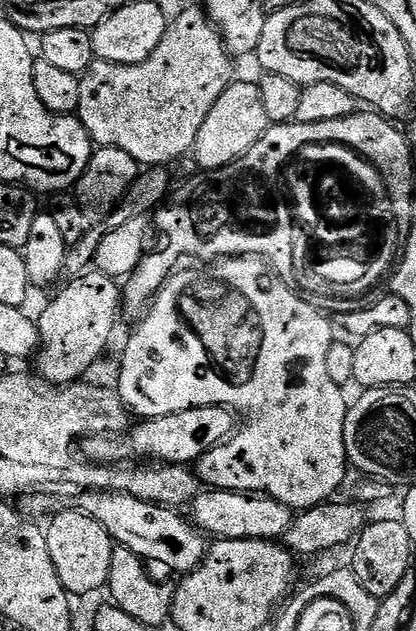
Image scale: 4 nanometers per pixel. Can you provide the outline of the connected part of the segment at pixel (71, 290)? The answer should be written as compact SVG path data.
M96 270L78 275L36 317L37 332L41 336L35 353L36 375L48 384L76 384L93 362L100 358L117 328L117 310L120 311L122 289L114 277Z

